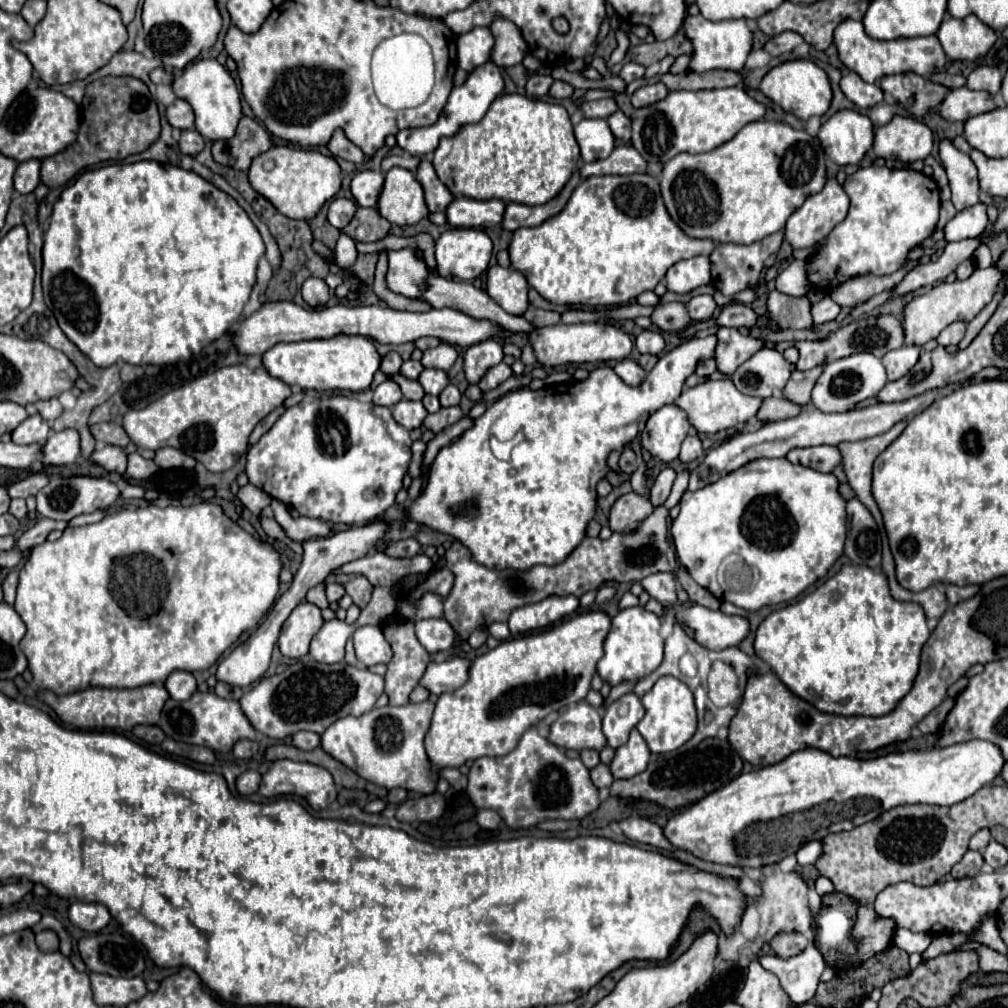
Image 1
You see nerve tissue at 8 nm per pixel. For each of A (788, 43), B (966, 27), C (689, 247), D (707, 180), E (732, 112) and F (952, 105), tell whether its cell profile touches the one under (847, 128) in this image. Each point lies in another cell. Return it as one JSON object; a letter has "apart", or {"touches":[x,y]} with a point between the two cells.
{"A":"apart","B":"apart","C":"apart","D":{"touches":[821,146]},"E":"apart","F":"apart"}

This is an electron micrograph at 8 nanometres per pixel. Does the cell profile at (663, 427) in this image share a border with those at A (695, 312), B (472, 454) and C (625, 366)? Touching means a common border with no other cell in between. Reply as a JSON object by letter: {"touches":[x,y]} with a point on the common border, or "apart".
{"A":"apart","B":{"touches":[652,413]},"C":"apart"}

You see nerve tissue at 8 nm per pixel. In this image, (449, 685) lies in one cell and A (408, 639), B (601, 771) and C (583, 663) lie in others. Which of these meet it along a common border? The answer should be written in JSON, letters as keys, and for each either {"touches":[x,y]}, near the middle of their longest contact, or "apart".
{"A":{"touches":[424,671]},"B":"apart","C":{"touches":[460,685]}}

